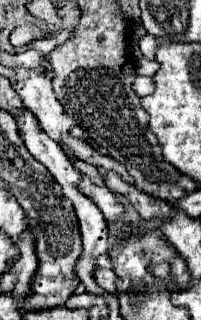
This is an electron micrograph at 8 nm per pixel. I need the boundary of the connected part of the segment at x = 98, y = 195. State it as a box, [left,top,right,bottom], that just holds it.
[80,177,124,221]

